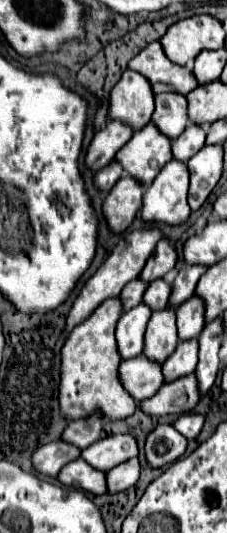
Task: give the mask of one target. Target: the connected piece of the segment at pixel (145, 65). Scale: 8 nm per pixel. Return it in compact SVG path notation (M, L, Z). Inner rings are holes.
M159 41L147 45L137 57L133 57L129 61L129 69L143 73L151 81L151 87L155 89L155 93L175 91L175 93L187 95L199 85L193 69L173 63L165 55Z

